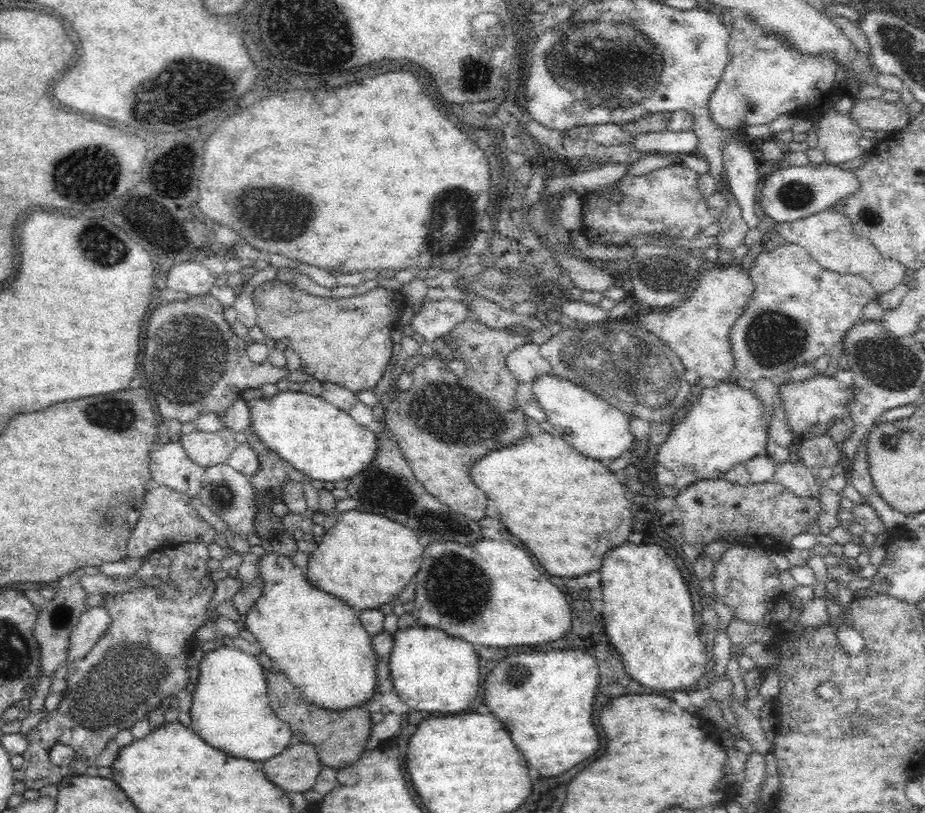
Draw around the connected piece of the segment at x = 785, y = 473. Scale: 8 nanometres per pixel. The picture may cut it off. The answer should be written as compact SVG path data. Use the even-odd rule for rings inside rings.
M787 460L776 465L774 479L799 497L819 498L819 485L815 481L814 471L799 460Z

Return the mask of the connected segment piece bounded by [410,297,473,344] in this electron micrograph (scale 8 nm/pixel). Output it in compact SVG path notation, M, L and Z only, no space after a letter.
M446 297L436 302L426 299L422 303L424 306L414 315L410 326L424 337L427 344L442 336L448 336L456 324L473 319L471 308L462 300L454 302Z

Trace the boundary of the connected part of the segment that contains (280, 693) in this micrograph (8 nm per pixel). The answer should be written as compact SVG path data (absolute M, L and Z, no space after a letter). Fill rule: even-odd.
M273 667L265 670L269 703L277 717L287 722L292 729L291 744L308 743L314 745L324 768L344 769L353 766L366 749L366 740L370 738L372 720L366 708L352 706L346 710L334 712L320 708L306 701L301 690L294 686L287 676Z

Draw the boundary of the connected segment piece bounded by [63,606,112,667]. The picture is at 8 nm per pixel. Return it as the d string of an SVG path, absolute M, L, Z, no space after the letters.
M98 606L85 609L80 615L78 624L70 632L70 644L68 644L63 667L86 656L98 638L106 632L110 622L112 622L112 617L106 607Z

